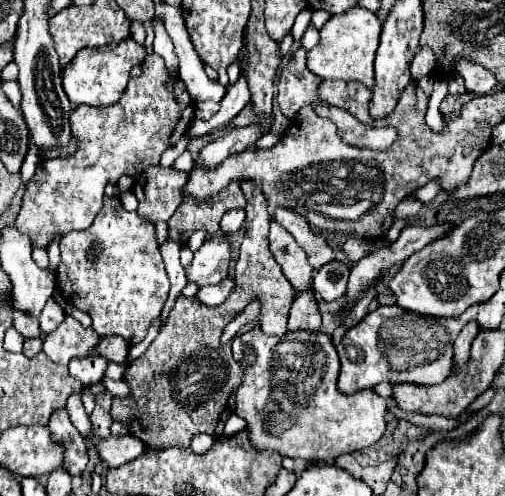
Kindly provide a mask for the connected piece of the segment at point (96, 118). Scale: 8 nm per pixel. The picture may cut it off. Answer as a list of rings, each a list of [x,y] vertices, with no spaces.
[[[150,53],[142,63],[142,75],[128,81],[118,103],[108,107],[78,105],[74,109],[70,123],[80,145],[70,157],[58,157],[38,165],[26,185],[16,227],[38,247],[48,247],[56,233],[64,235],[68,231],[88,229],[102,207],[106,183],[116,185],[122,175],[138,177],[150,165],[158,165],[160,155],[186,133],[192,117],[194,101],[184,83],[168,75],[164,61],[156,53]]]

